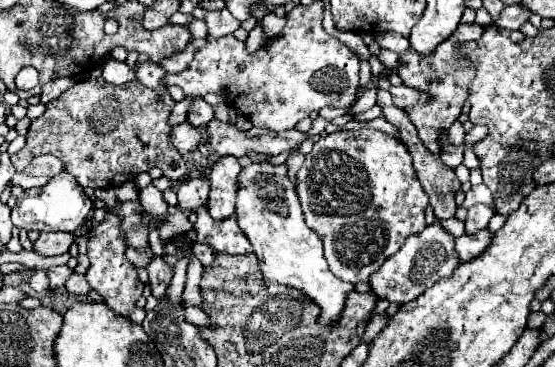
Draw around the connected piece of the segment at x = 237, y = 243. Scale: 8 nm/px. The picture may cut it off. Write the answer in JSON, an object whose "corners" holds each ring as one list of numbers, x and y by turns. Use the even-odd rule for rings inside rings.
{"corners":[[201,206,197,208,197,220,193,228,197,232,197,242,209,244,211,248,215,248,215,252,227,252,233,256,253,254,247,236,235,222,235,214,231,218,225,218,223,222,215,222,211,214,207,214,207,206]]}

